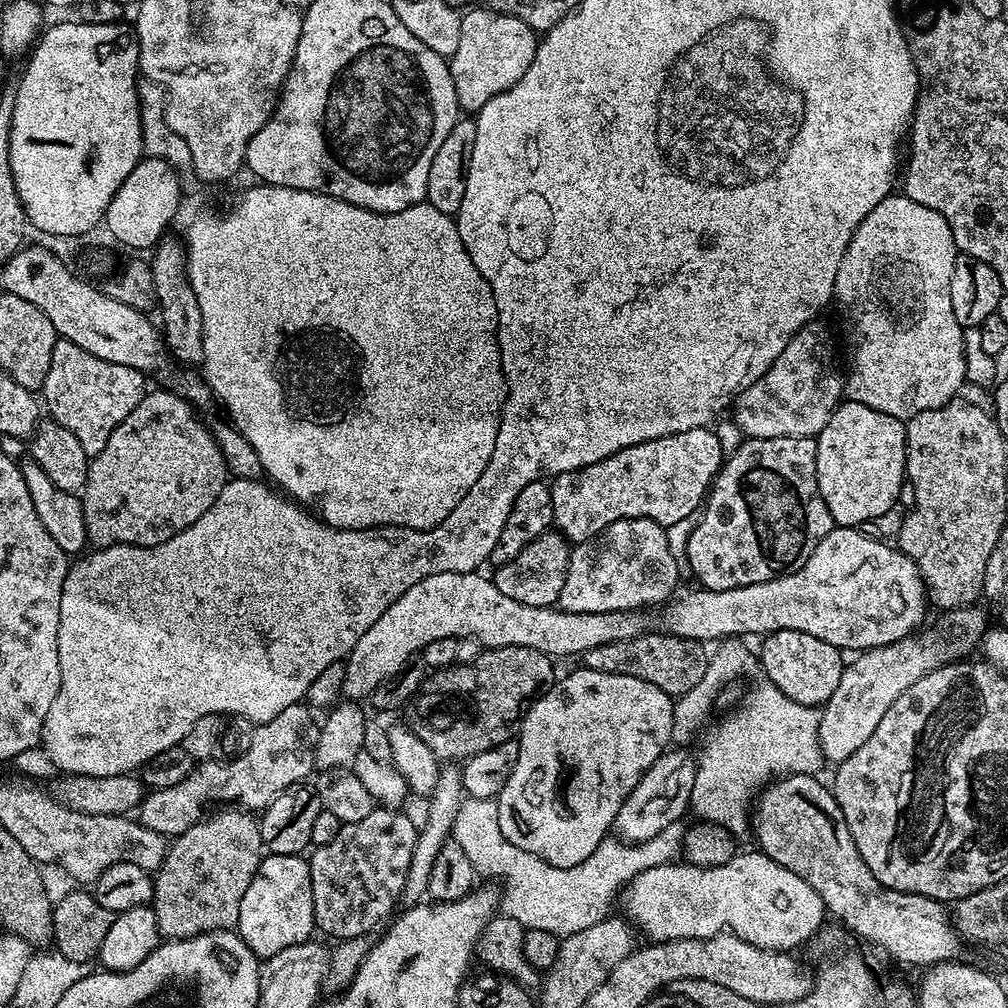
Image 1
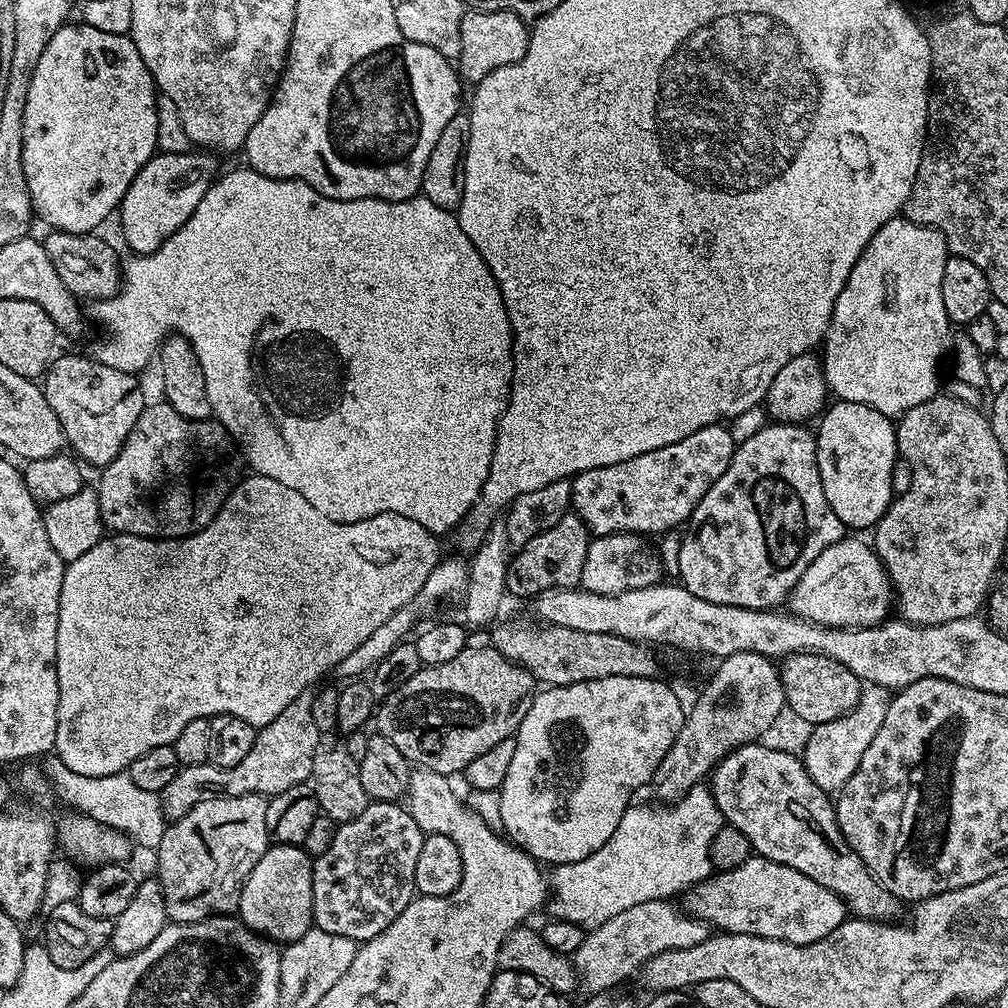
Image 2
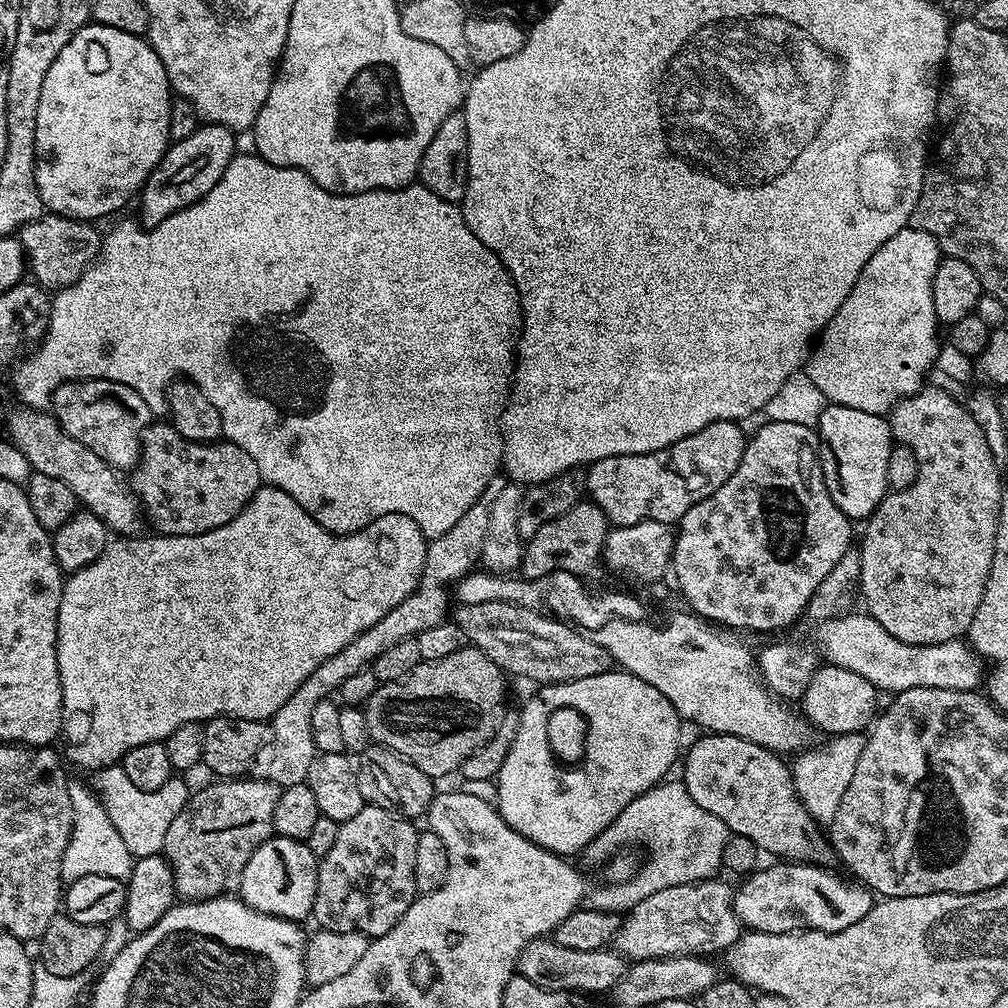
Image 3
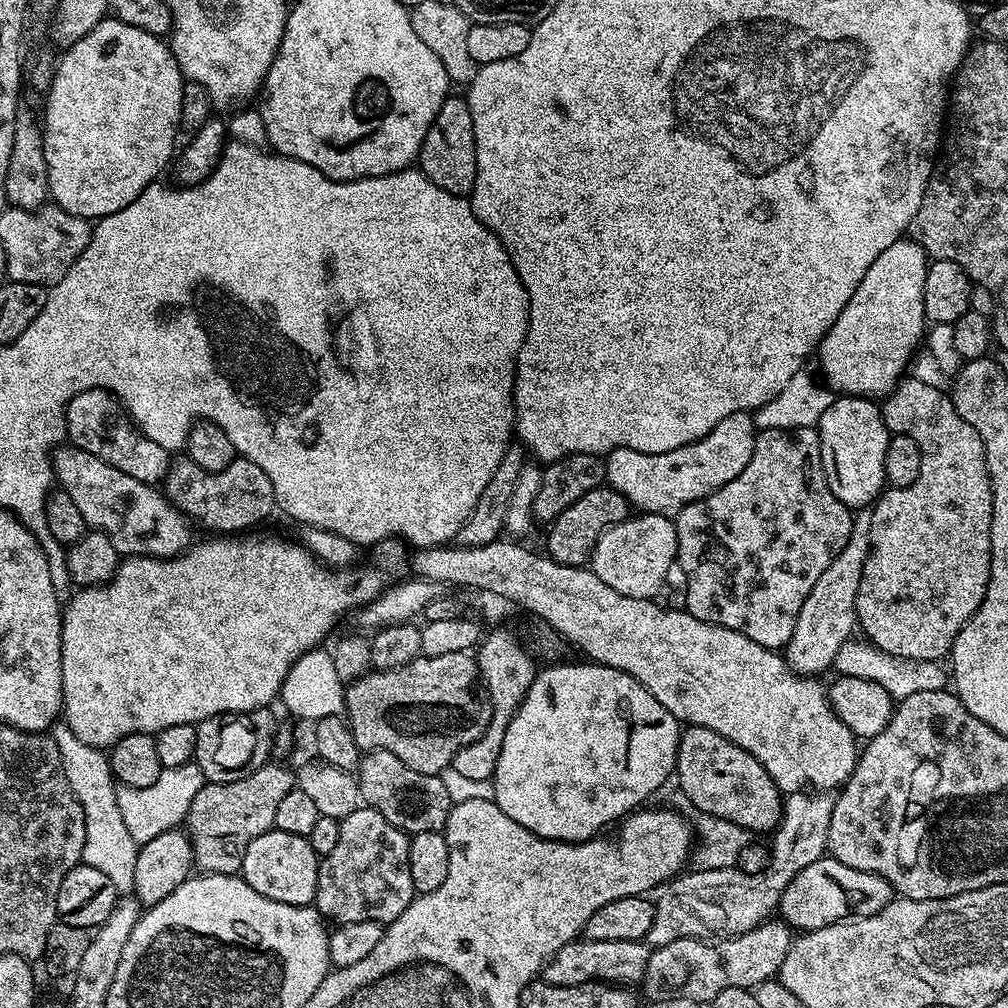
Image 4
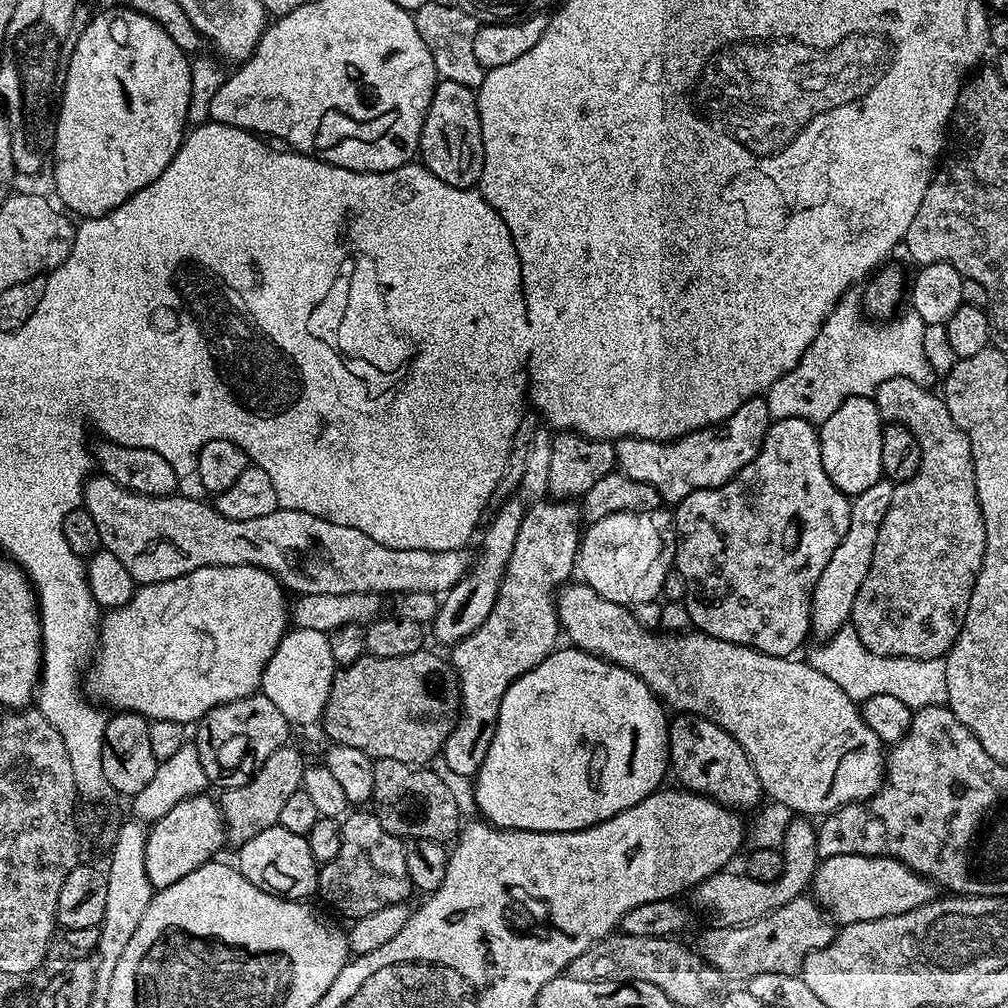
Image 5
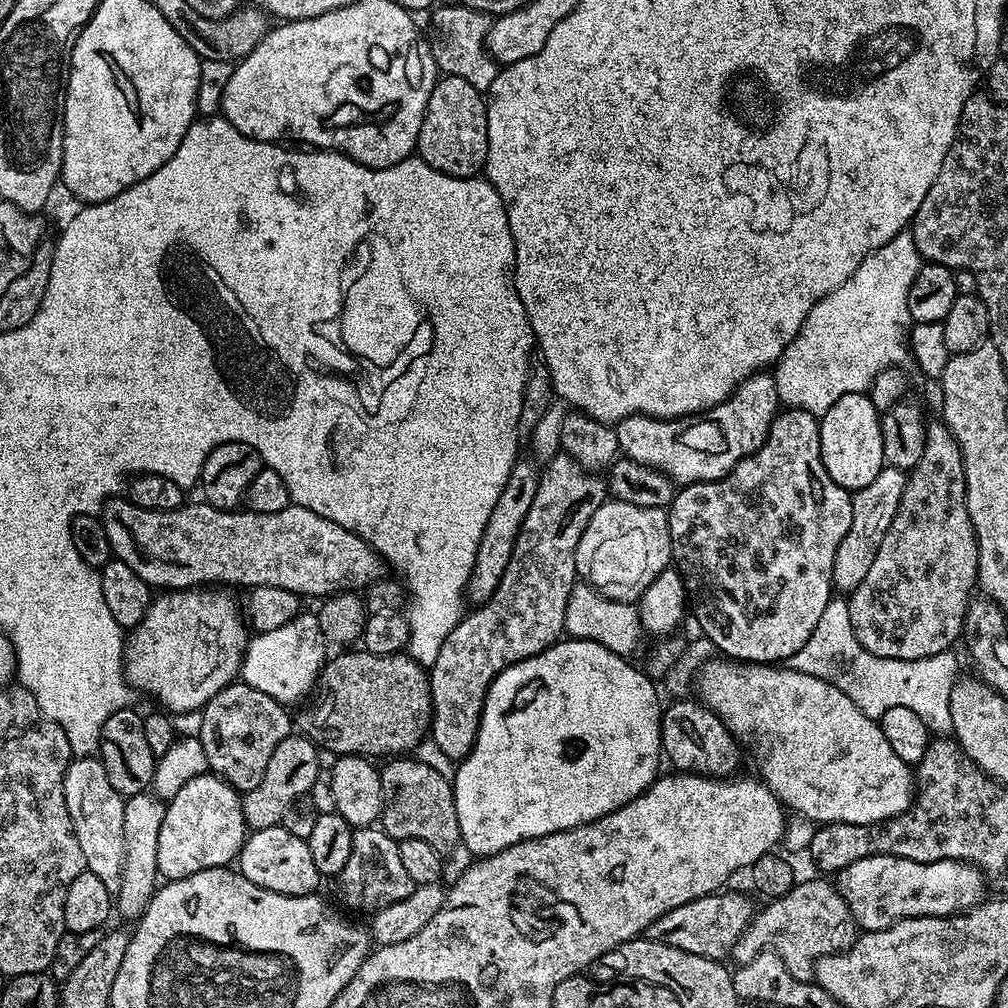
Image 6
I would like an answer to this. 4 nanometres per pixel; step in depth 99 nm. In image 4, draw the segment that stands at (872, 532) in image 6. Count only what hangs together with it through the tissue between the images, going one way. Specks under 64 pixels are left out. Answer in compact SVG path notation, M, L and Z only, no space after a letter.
M860 510L855 513L852 522L852 533L842 546L840 553L822 570L822 578L814 582L814 590L806 594L806 602L802 602L802 610L798 610L798 618L794 626L794 634L790 642L785 644L782 655L785 661L798 674L813 678L823 677L823 672L833 667L839 648L848 640L853 639L857 631L856 599L858 598L858 582L862 582L862 570L868 557L870 542L870 522L872 513Z

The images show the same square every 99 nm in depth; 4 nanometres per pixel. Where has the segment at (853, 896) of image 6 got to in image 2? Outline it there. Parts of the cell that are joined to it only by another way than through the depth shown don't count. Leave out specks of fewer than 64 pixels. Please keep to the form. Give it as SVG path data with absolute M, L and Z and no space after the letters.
M752 854L740 866L725 872L717 871L700 881L695 887L683 893L683 911L688 915L703 920L705 924L724 934L750 934L758 938L781 940L791 944L809 944L826 938L846 918L844 903L826 886L818 886L814 878L806 878L806 874L798 874L798 870L790 870L790 866L782 866L764 856Z

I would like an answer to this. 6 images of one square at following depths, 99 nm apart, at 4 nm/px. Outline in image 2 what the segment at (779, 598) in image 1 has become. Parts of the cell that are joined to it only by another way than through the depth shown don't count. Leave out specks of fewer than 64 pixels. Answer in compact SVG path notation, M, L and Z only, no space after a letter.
M845 538L828 546L806 566L806 574L798 578L794 590L788 593L786 608L791 615L807 620L809 624L821 624L823 628L869 628L883 624L889 619L888 607L894 604L894 589L884 569L884 563L878 558L871 543Z

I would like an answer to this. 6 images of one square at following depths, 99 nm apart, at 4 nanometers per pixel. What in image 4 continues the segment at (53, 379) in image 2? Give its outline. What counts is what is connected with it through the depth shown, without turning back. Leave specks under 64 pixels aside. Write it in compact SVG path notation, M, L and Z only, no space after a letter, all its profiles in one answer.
M91 388L78 394L64 409L64 417L68 431L66 440L71 447L86 450L86 454L94 454L94 458L102 458L102 462L110 462L114 470L122 470L122 474L130 474L130 478L138 478L138 482L156 486L163 481L170 467L170 453L162 446L158 446L158 442L146 438L144 433L137 429L129 420L128 413L120 405L120 401L111 392L107 392L104 388Z

